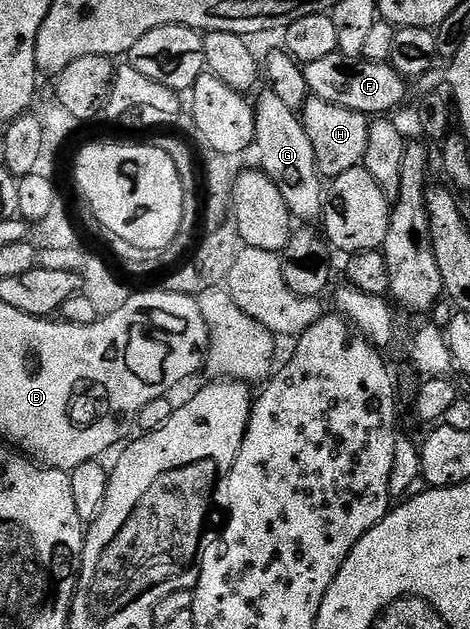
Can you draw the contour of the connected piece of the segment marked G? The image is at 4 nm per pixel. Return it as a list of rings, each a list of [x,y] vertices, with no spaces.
[[[262,89],[257,96],[255,151],[257,150],[257,158],[261,161],[258,162],[259,169],[273,181],[275,188],[279,188],[294,219],[301,224],[313,224],[323,214],[323,179],[315,164],[315,148],[311,148],[311,136],[307,136],[300,113],[287,108],[287,104],[283,104],[283,100],[279,100],[273,90]]]

